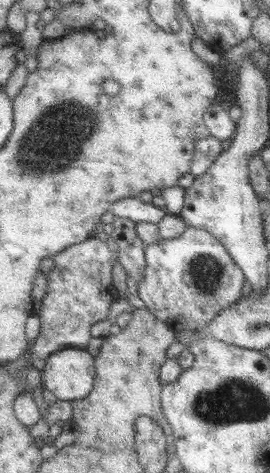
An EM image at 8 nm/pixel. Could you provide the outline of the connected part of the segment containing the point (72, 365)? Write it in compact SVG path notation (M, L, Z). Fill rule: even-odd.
M63 349L52 354L43 372L45 388L60 400L84 399L98 381L97 358L87 349Z

